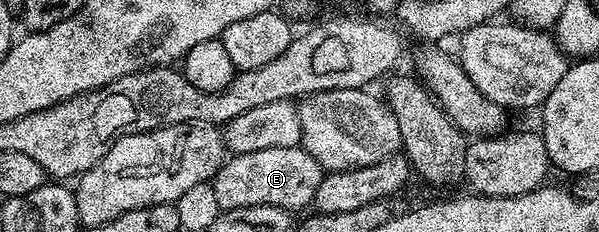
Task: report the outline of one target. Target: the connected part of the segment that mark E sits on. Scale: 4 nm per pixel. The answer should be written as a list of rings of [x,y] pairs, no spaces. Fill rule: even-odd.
[[[301,146],[256,150],[252,154],[231,155],[213,178],[219,209],[250,206],[274,206],[297,213],[297,208],[309,209],[314,203],[324,169]]]

